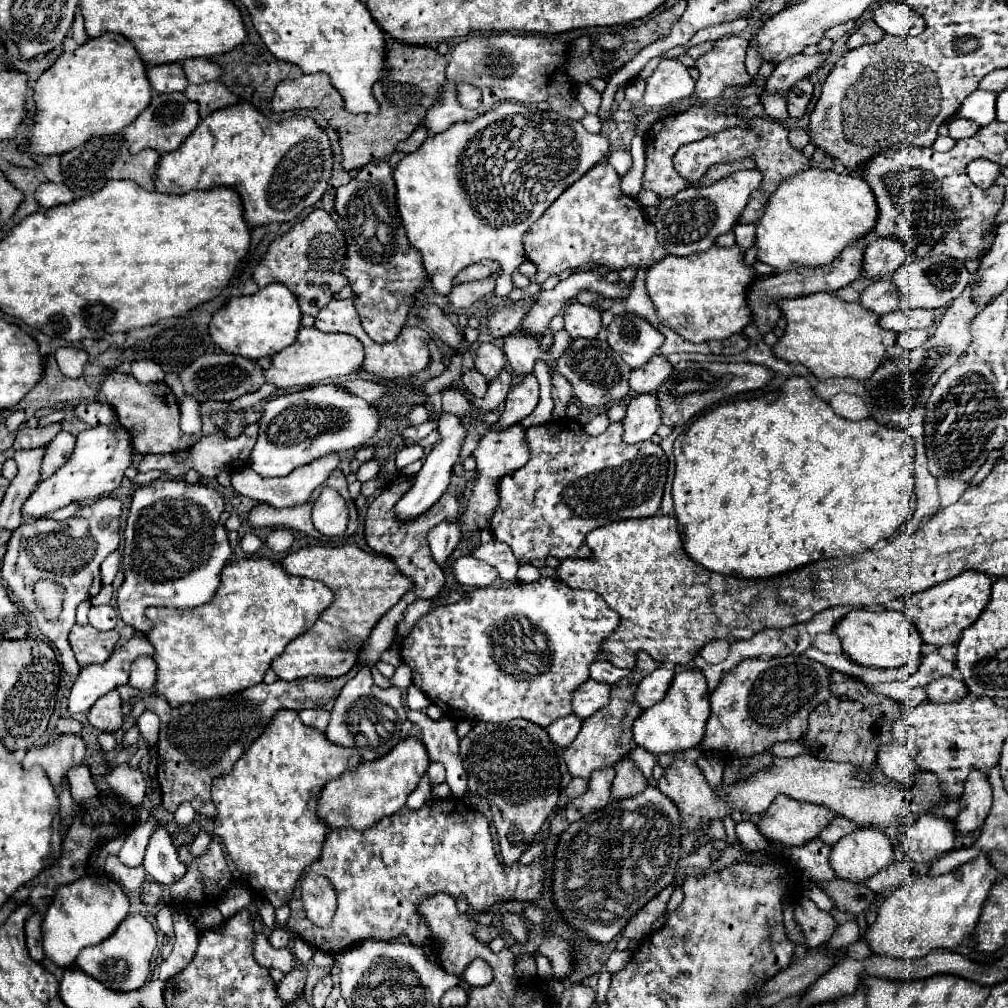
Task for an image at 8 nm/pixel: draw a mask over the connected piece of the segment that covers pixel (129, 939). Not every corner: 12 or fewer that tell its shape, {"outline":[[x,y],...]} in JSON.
{"outline":[[129,913],[75,965],[107,989],[147,981],[157,935]]}

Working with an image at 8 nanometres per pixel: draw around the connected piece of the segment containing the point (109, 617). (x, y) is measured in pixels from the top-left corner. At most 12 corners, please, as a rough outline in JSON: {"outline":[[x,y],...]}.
{"outline":[[111,605],[91,607],[89,625],[115,629],[117,613]]}

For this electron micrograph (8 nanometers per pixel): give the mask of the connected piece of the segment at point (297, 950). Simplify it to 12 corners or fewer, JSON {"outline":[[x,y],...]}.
{"outline":[[295,939],[295,959],[307,965],[315,953],[313,945]]}

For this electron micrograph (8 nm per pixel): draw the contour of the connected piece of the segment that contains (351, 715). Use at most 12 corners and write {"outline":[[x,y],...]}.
{"outline":[[361,665],[337,695],[325,735],[361,759],[387,755],[407,715],[401,691]]}

